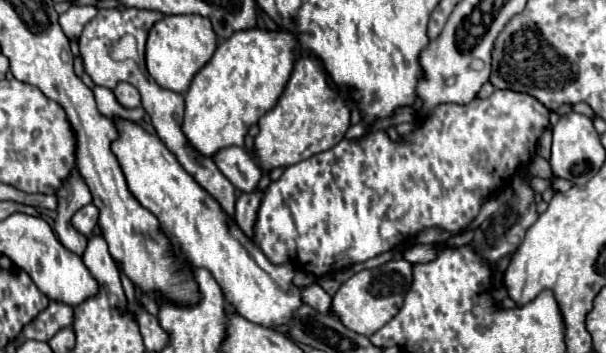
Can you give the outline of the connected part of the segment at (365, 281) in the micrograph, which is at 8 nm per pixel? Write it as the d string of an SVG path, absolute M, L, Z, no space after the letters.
M405 259L389 261L377 269L363 269L355 273L351 279L347 279L331 297L331 313L347 329L371 337L375 331L379 331L385 323L389 323L395 317L403 303L405 293L409 291L411 279L413 279L411 263L407 263Z

